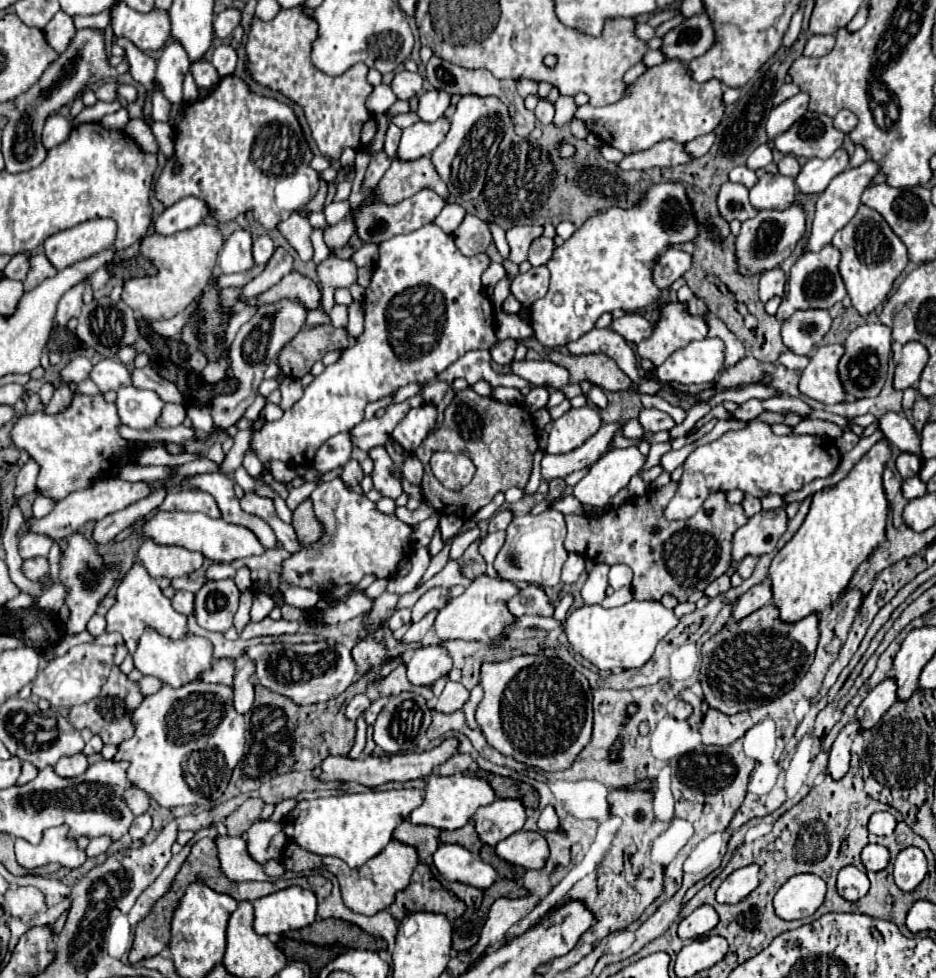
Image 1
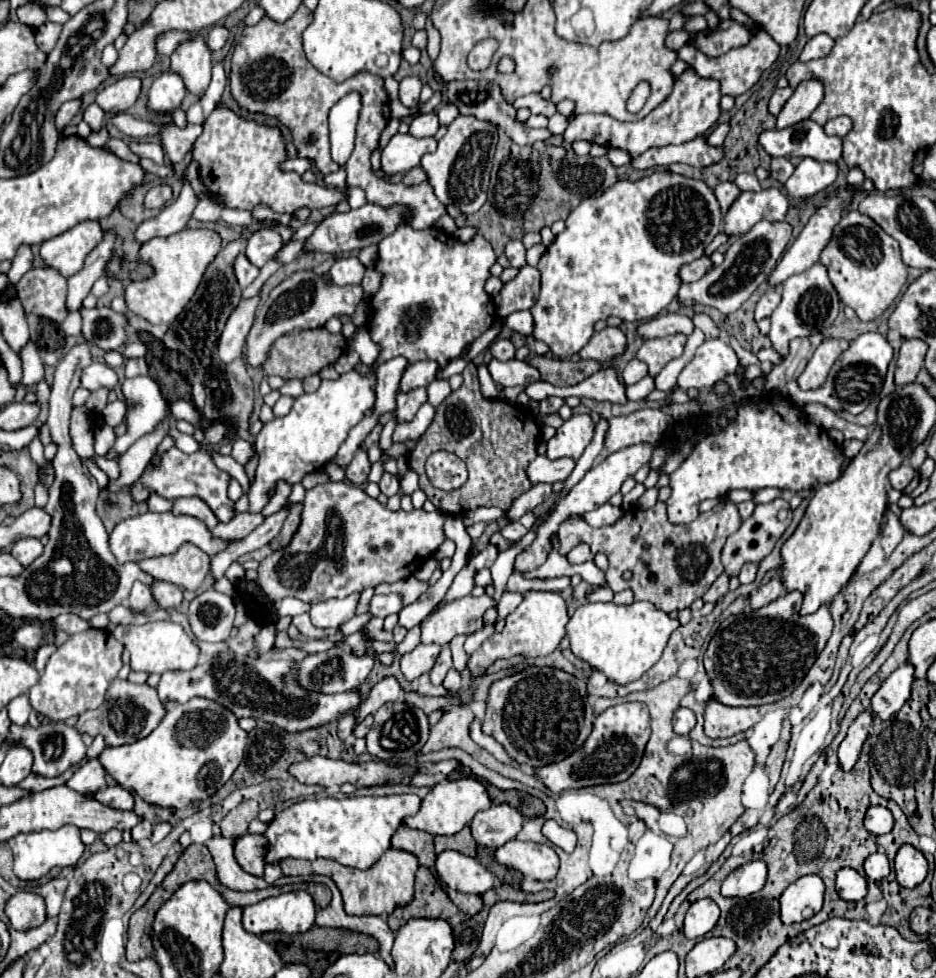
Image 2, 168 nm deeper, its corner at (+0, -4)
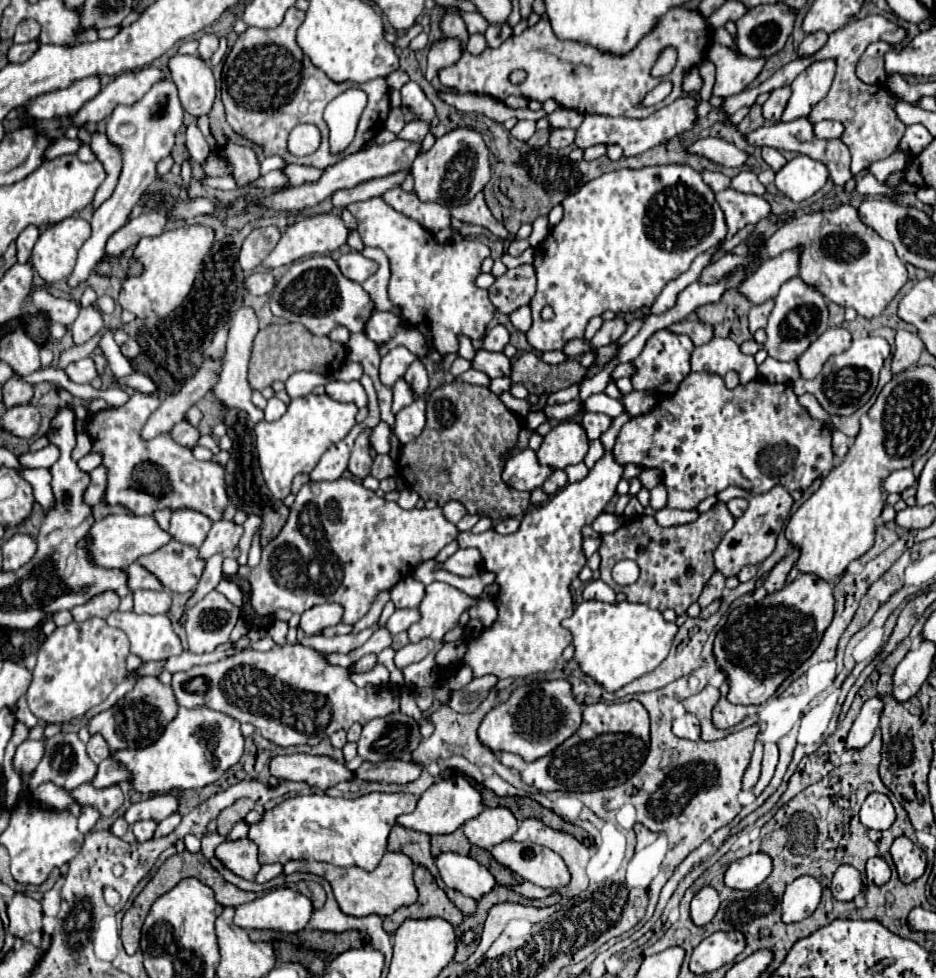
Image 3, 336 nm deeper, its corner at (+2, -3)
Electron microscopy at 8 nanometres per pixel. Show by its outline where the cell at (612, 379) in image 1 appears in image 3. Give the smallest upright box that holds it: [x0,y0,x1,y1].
[511,352,587,394]

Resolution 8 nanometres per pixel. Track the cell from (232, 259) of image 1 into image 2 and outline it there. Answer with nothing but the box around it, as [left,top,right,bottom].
[233,253,259,289]

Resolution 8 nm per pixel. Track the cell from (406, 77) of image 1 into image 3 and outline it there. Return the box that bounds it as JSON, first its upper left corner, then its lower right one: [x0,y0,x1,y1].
[401,82,435,122]

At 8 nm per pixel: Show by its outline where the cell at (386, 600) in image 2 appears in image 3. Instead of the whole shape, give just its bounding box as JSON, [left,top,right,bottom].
[391,576,425,608]

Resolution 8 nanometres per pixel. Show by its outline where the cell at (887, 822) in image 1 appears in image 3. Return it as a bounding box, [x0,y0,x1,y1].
[859,792,895,830]

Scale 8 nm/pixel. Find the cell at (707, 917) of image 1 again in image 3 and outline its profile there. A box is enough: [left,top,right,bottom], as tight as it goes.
[691,886,719,926]

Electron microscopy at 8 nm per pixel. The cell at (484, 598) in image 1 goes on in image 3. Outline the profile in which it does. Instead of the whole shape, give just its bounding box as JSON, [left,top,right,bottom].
[409,582,475,642]

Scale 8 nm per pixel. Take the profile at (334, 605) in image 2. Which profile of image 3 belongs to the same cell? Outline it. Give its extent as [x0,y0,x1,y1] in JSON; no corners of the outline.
[299,604,341,636]

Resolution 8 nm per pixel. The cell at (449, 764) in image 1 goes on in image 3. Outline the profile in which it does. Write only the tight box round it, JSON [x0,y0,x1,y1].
[353,760,421,784]

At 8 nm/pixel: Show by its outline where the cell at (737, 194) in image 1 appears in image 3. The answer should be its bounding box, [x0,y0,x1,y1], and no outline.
[701,170,731,192]

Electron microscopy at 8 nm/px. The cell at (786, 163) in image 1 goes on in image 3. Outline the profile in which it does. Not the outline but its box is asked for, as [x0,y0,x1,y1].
[761,146,787,172]

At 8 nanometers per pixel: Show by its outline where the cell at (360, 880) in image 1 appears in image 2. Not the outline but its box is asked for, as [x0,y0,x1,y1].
[279,847,419,915]

